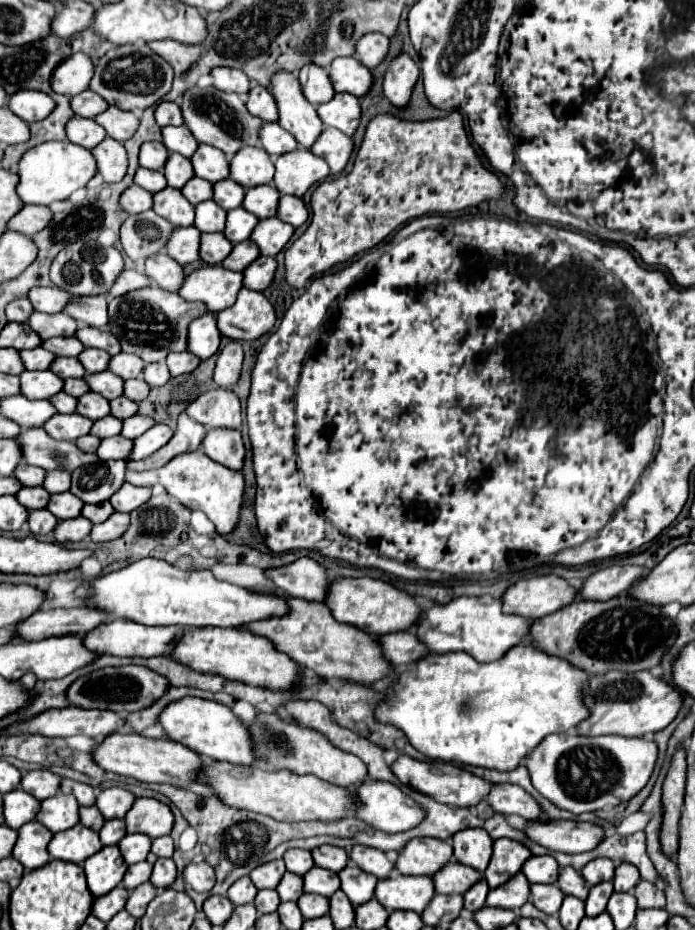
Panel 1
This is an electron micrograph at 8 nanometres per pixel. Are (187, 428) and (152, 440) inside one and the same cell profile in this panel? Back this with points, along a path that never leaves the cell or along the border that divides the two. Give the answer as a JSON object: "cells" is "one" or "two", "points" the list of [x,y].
{"cells":"two","points":[[127,462],[141,461],[164,447],[172,438],[173,430]]}

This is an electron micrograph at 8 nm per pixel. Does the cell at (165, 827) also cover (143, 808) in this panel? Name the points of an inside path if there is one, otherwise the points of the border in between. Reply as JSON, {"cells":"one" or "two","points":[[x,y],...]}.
{"cells":"one","points":[[156,815]]}

